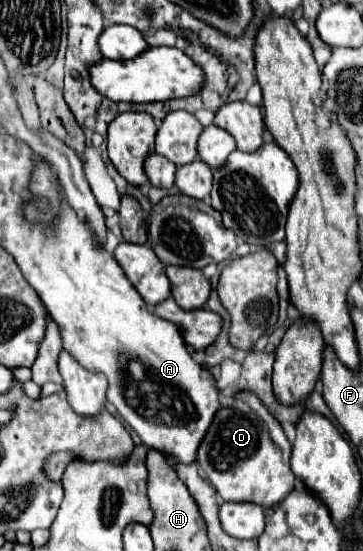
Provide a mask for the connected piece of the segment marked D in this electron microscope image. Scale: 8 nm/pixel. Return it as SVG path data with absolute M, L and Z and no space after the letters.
M237 392L233 396L231 404L225 404L217 410L217 416L213 418L213 424L209 426L209 432L205 434L199 450L197 450L197 462L201 470L207 474L209 482L215 486L219 496L227 502L253 502L265 508L271 508L279 504L289 490L293 490L295 474L289 466L289 456L291 456L291 444L283 432L283 428L277 424L277 430L273 426L269 428L265 420L243 400L243 394Z

